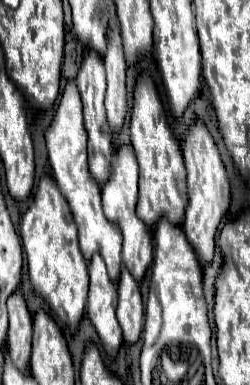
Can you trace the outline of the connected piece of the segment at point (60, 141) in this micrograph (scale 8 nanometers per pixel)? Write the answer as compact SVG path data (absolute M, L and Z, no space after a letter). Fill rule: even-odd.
M68 82L60 100L60 106L52 118L52 124L46 130L46 146L48 154L52 152L52 170L54 180L60 186L62 194L66 196L76 226L78 226L78 238L80 238L80 250L86 260L92 258L92 254L100 254L108 266L110 278L116 282L120 276L122 266L122 232L110 224L102 212L102 198L100 198L100 184L90 176L88 170L88 152L86 152L86 130L84 130L84 118L82 118L82 98L78 92L76 82Z

